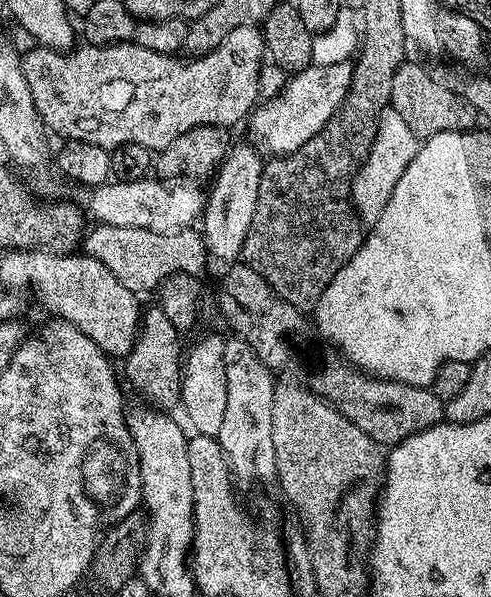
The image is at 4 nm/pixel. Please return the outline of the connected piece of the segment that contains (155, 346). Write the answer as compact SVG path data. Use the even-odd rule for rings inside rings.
M158 308L144 309L139 323L139 337L135 339L133 348L128 352L127 378L136 392L148 398L152 407L167 412L180 405L181 352L179 356L179 338L181 332L169 324L169 316Z

